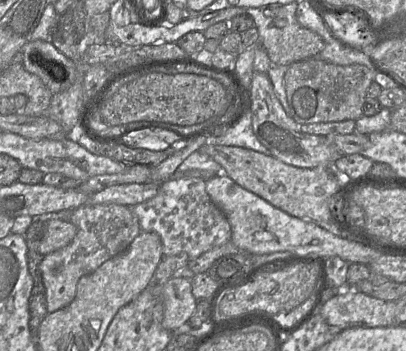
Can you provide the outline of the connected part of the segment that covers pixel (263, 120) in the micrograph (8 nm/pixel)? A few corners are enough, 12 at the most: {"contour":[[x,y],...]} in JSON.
{"contour":[[266,73],[249,93],[253,131],[273,157],[333,169],[343,156],[325,136],[302,132]]}

